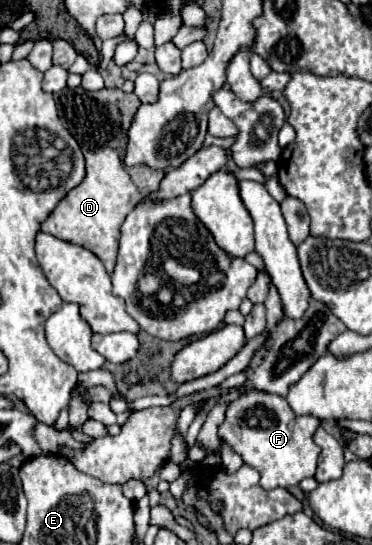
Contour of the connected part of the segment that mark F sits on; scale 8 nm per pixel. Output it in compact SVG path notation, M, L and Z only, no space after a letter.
M248 392L248 396L240 396L240 400L234 400L228 406L226 420L218 428L220 440L232 446L236 454L242 456L246 464L252 464L260 472L260 486L266 490L272 488L288 488L300 484L304 478L314 476L316 472L316 460L320 456L320 446L314 442L314 432L322 426L322 420L316 416L296 416L292 408L288 408L288 402L282 396L268 396L266 392Z

